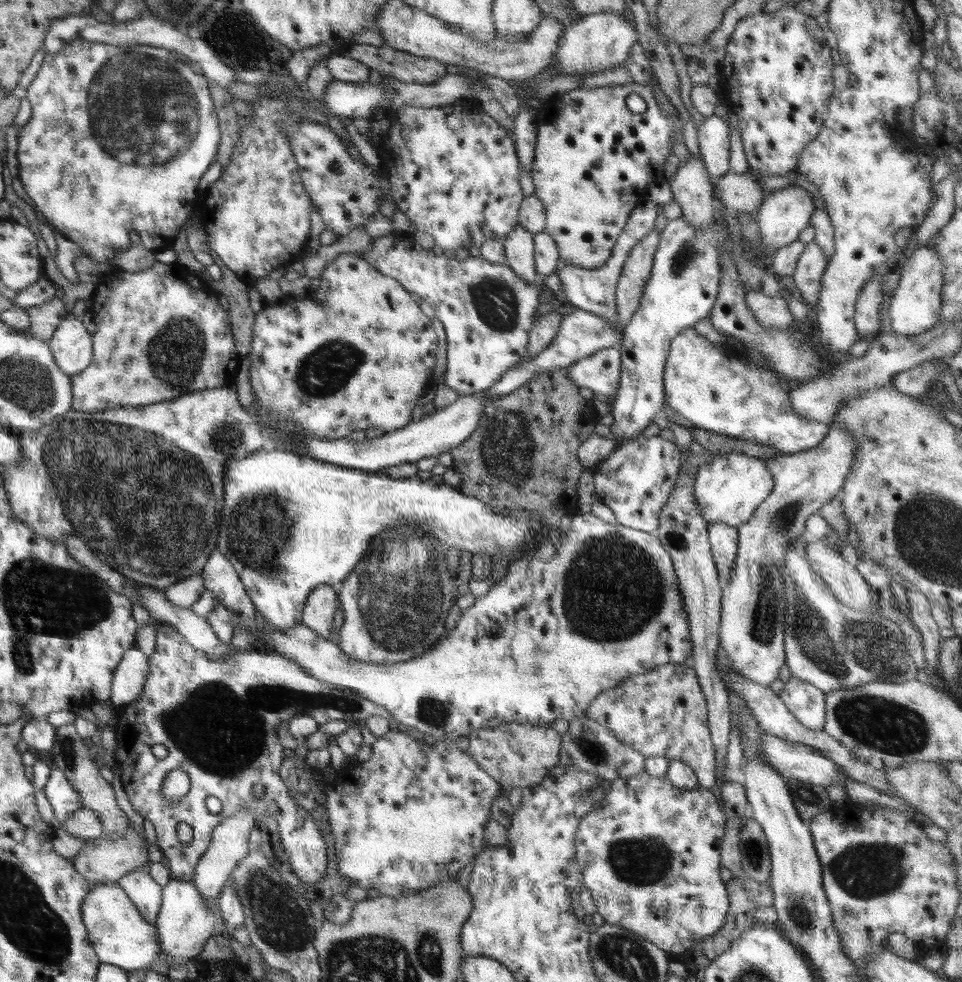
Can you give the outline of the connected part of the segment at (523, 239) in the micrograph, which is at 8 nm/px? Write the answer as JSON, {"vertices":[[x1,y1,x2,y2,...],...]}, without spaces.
{"vertices":[[518,224,503,240,506,264,532,285,536,282,533,234]]}

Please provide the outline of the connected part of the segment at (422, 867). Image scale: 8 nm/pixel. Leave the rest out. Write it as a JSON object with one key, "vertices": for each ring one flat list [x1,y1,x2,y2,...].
{"vertices":[[397,730,388,731,384,736,372,744,372,755,366,762,360,762,358,768,345,768,342,771,347,776,345,783,336,784,334,790,328,792,327,810,330,824,330,836,338,858,338,873,352,879,352,886,360,885,360,888,370,890,372,894,399,897,410,895,416,891,422,891,428,887,438,885,452,877,457,877,458,871,470,860,474,859,484,848,488,848,484,837,484,827,491,817,491,807,496,797,504,794,503,787,496,783,484,769,477,766,477,762,465,751,460,750,454,742,438,740,431,745,426,742,417,742,410,735]]}

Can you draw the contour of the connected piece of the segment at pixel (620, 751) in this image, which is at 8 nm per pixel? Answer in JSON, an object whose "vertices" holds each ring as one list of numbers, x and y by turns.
{"vertices":[[586,712,570,719,568,724,568,730,561,735,561,748,566,750,572,764,578,766,582,772,610,781,645,773,646,756,620,742,608,727,604,727,596,722,596,719,588,717]]}

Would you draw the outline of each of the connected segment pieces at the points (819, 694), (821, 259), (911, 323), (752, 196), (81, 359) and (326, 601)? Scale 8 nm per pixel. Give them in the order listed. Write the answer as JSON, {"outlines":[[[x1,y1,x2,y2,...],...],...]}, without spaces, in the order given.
{"outlines":[[[790,678,779,695,788,710,810,730,822,730,826,722,826,693,813,684]],[[814,241,806,244,792,278,802,295,800,299,809,307,814,308,819,302,822,274,826,270,826,264,828,260,822,248]],[[932,244,920,246,904,255,902,272,894,296,890,298,888,314,897,336,908,338,930,331,939,322,942,309,941,289,944,284,942,260]],[[752,170,740,174,730,171,713,180,713,192,722,206,750,213,757,210,765,198,758,176,752,174]],[[72,314,64,318,47,341,60,371,68,377,87,369,92,359,92,336,84,324]],[[319,585,308,594,308,600,304,604,302,612,302,622,314,632,326,639,332,638,332,622,334,622,334,612,340,609,338,592,329,585]]]}

